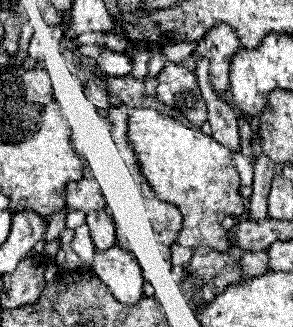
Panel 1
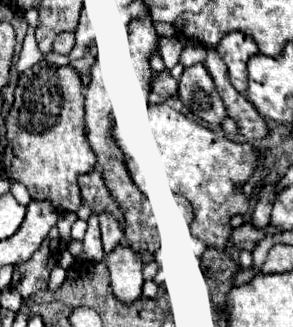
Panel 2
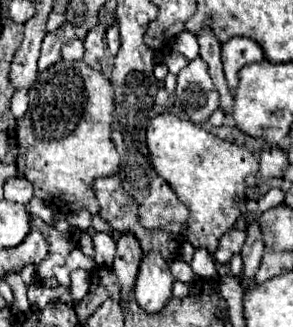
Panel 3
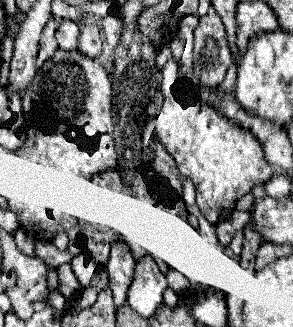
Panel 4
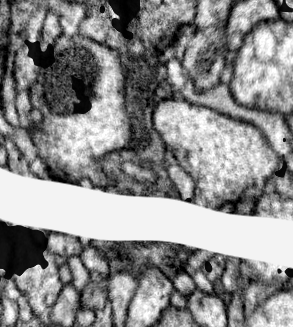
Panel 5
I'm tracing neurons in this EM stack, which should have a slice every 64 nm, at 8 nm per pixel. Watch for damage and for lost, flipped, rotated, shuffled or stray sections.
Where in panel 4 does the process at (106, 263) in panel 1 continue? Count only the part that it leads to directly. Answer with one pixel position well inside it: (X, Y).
(148, 293)

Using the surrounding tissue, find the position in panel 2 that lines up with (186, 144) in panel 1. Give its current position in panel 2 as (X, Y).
(185, 143)

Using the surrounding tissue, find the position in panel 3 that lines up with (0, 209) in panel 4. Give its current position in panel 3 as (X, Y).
(20, 183)

